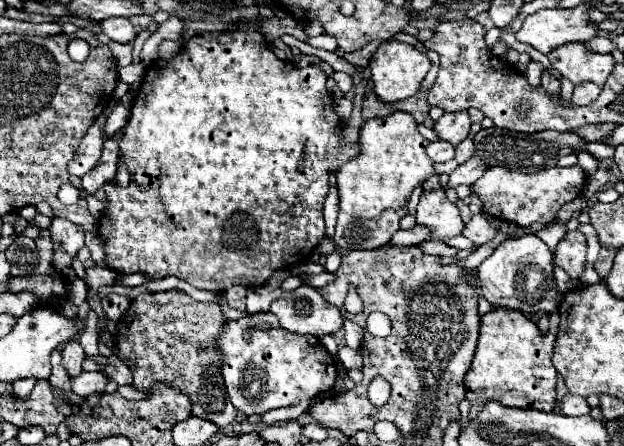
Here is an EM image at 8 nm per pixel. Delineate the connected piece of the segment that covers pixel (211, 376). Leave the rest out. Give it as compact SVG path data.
M182 290L140 294L116 324L116 356L134 368L134 386L138 390L164 382L188 394L194 416L224 428L234 424L238 414L220 378L220 348L216 340L226 322L228 318L216 302L196 302Z

